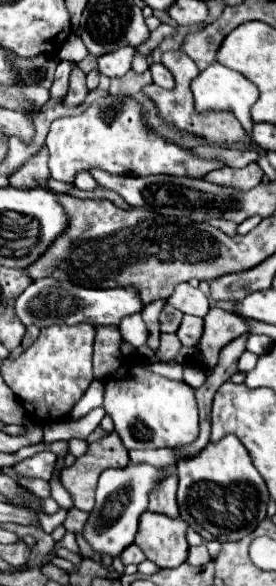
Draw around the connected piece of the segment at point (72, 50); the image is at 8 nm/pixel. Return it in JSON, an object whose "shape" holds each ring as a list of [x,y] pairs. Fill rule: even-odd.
{"shape":[[[71,34],[67,38],[67,42],[59,50],[59,60],[67,60],[67,62],[73,62],[75,64],[75,62],[81,62],[87,54],[89,52],[87,52],[83,40],[77,34]]]}

